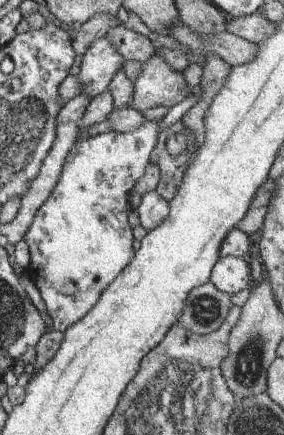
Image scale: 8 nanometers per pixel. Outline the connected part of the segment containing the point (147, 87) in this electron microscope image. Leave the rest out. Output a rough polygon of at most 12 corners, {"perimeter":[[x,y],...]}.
{"perimeter":[[153,55],[134,81],[129,107],[170,108],[191,97],[161,55]]}

